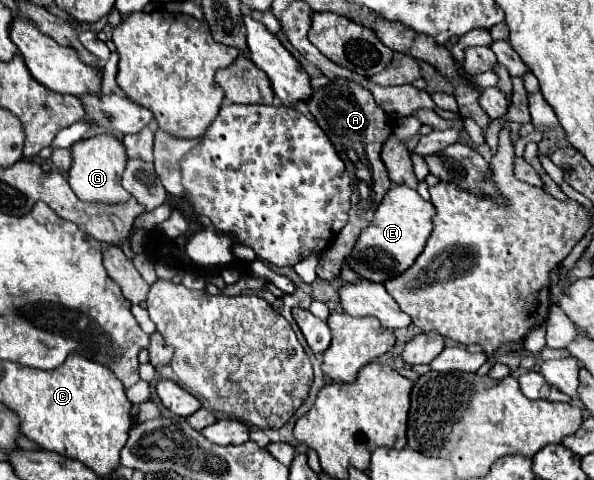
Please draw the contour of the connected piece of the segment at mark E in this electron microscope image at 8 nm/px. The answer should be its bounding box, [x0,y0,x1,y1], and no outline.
[347,185,435,283]

